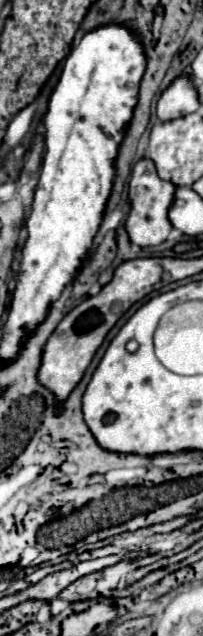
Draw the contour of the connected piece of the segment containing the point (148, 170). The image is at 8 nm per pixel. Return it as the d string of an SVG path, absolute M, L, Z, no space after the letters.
M144 157L132 167L132 177L128 183L130 213L124 227L134 245L150 247L150 245L160 245L162 241L166 241L168 233L172 231L172 223L168 219L168 207L172 205L174 193L176 193L176 187L172 187L172 183L156 175L156 165L152 163L152 159Z

